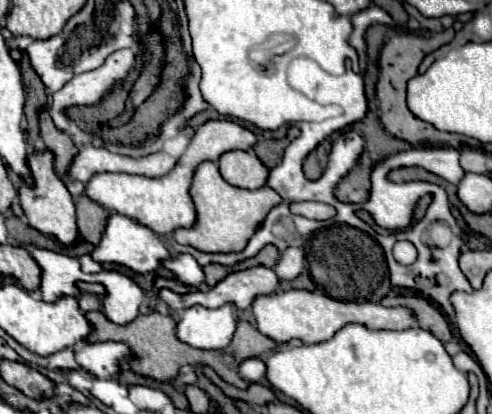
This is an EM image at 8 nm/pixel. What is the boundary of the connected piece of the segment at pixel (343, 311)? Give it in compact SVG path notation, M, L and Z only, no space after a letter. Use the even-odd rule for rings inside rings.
M276 291L272 295L260 295L252 303L252 315L256 321L256 327L262 335L286 343L290 339L300 339L304 343L322 343L328 341L338 329L342 329L348 323L362 323L370 329L392 329L392 331L404 331L416 325L416 317L406 307L384 307L380 303L348 303L330 299L326 295L314 293L314 291Z

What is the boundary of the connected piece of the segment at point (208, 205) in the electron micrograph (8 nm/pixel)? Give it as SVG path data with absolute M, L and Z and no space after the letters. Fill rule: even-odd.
M204 161L196 167L190 187L190 197L196 207L196 221L188 229L176 229L174 239L182 245L192 245L198 251L206 253L230 253L230 251L242 251L246 247L246 241L254 235L258 225L264 221L266 213L282 203L282 197L270 189L240 189L230 183L226 183L218 171L218 165L214 161Z

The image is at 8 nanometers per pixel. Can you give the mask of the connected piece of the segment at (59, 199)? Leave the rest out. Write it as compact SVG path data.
M34 151L28 155L26 165L30 167L32 175L32 185L20 183L20 205L28 217L28 223L38 229L44 235L54 235L60 243L70 245L78 237L76 229L76 215L74 215L74 201L72 195L68 193L66 185L56 177L54 165L52 165L52 153L50 151Z

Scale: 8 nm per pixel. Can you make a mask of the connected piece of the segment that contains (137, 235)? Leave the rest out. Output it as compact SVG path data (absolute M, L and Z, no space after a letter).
M110 213L108 215L102 239L100 239L100 243L96 245L96 249L90 255L98 263L126 265L126 267L130 267L136 273L156 271L160 267L160 261L166 259L166 257L170 257L168 249L160 243L160 239L156 237L156 233L150 227L140 225L140 223L136 223L130 217L124 217L120 213Z

